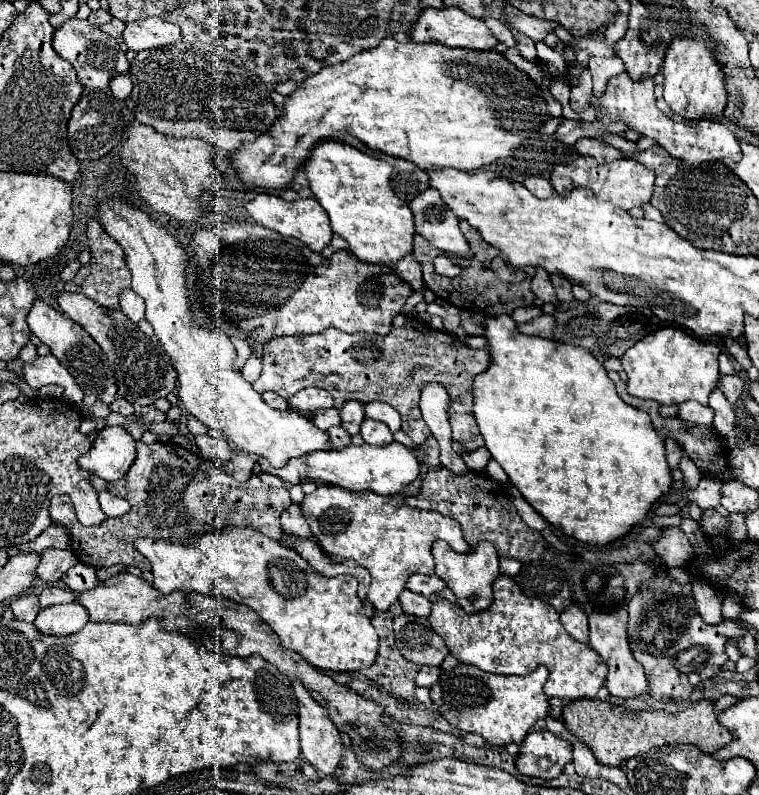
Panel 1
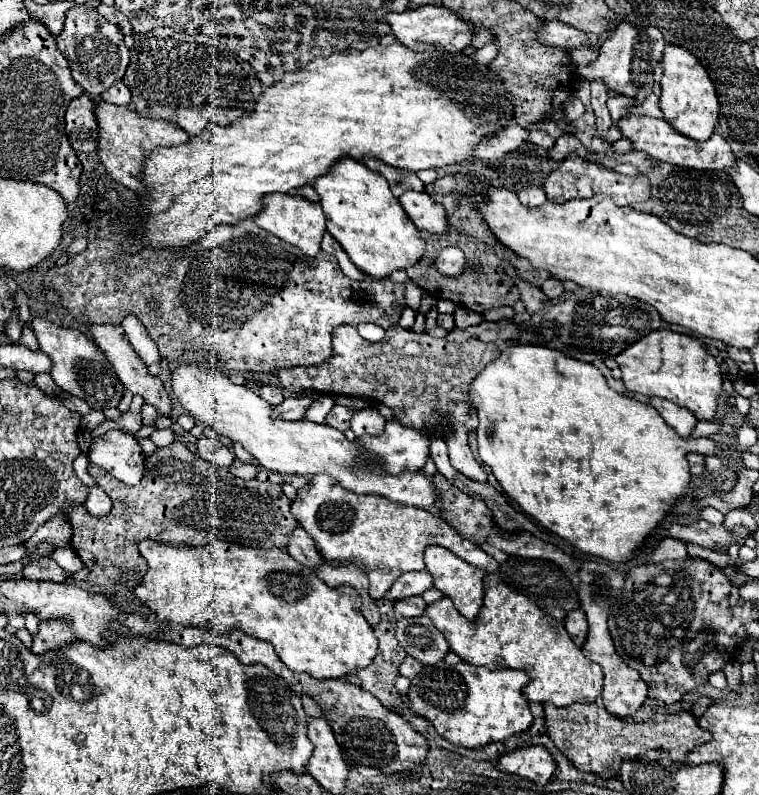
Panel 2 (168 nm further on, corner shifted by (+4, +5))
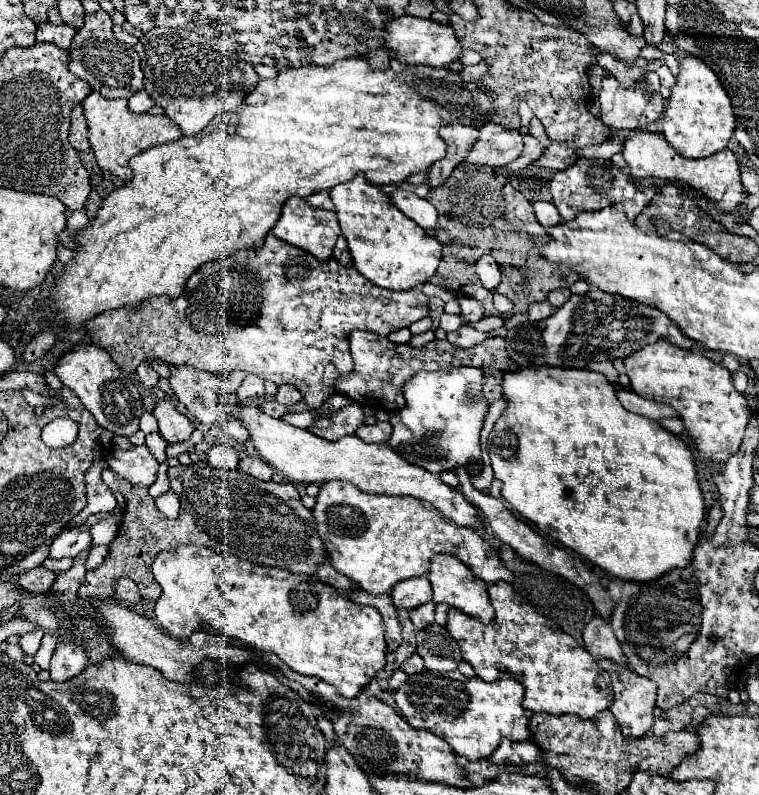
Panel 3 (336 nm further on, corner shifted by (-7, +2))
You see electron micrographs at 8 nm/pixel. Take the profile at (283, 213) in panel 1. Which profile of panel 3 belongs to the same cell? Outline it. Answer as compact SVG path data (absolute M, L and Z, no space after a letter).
M292 196L284 204L282 214L280 214L280 220L272 228L272 234L276 238L292 244L292 246L298 246L298 248L310 252L320 262L326 262L326 260L330 260L332 250L334 250L334 244L336 244L336 240L340 236L340 226L338 226L338 218L336 218L334 212L328 212L328 210L322 210L322 208L314 208L304 198Z

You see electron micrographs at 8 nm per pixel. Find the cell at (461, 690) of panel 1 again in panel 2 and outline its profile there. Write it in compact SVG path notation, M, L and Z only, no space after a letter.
M437 663L425 667L417 677L411 679L407 693L411 711L427 717L439 735L455 745L483 747L495 741L505 741L511 735L523 733L533 723L529 701L523 695L523 687L531 681L525 671L499 669L489 671L471 663Z

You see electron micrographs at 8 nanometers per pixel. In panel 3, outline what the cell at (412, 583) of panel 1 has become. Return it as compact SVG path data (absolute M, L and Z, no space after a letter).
M424 576L412 578L412 580L402 580L400 584L396 584L392 588L390 596L392 596L392 602L396 608L412 610L412 608L418 608L432 600L432 586L430 586L428 578L424 578Z

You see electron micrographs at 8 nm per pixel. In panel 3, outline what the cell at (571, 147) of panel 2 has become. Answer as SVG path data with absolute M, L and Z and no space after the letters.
M552 142L544 148L544 154L534 162L538 168L550 168L550 170L566 170L576 162L576 150L570 144L564 142Z

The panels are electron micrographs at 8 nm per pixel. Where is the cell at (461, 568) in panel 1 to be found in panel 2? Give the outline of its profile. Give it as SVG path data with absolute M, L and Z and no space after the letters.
M429 545L425 549L425 565L427 565L427 571L433 575L435 589L439 589L443 595L453 599L453 603L455 603L455 607L459 609L461 615L465 615L467 619L475 619L481 605L483 605L483 595L485 595L483 577L485 577L485 571L469 565L467 561L459 559L455 553L451 553L449 549L439 547L439 545Z

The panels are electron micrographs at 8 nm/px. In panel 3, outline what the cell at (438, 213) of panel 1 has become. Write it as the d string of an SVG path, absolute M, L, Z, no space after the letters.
M394 190L390 194L390 202L400 210L404 212L408 218L412 218L418 226L422 228L436 228L438 224L438 214L436 214L436 208L424 200L424 198L418 198L414 192L406 192L406 190Z

